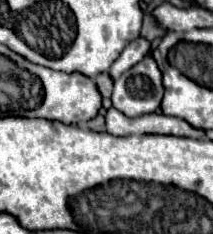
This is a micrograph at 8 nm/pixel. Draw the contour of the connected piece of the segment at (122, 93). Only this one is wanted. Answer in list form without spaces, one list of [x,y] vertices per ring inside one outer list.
[[[152,53],[146,55],[146,59],[142,59],[140,63],[136,63],[132,69],[128,69],[120,79],[114,81],[114,93],[112,93],[112,105],[122,111],[126,117],[138,117],[138,115],[146,115],[146,113],[154,113],[158,111],[160,103],[162,103],[162,95],[164,95],[164,87],[162,87],[162,71],[158,69],[158,65],[154,63]]]

